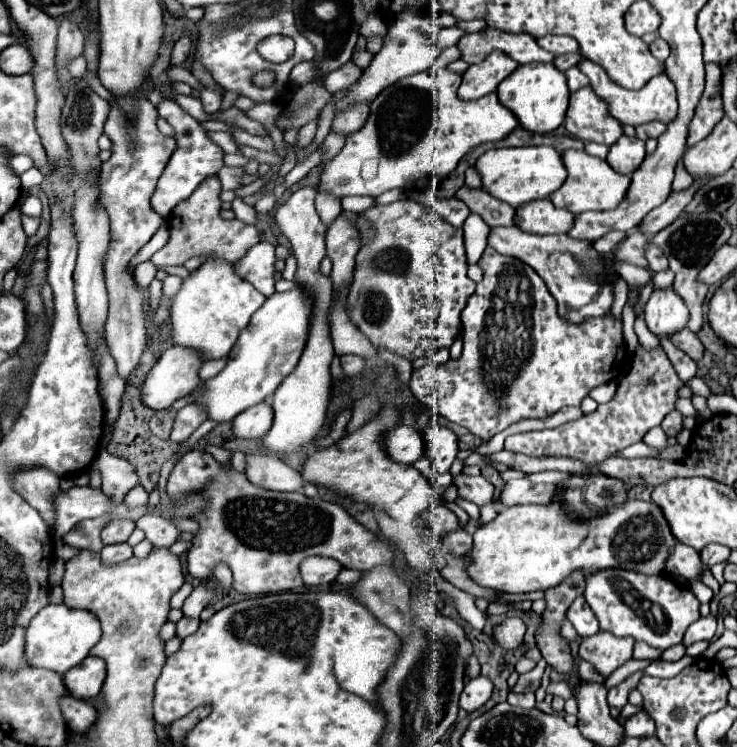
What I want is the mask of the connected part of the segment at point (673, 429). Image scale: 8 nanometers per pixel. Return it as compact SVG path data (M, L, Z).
M671 411L671 415L667 419L663 419L661 427L669 437L675 437L683 429L683 415L679 411Z

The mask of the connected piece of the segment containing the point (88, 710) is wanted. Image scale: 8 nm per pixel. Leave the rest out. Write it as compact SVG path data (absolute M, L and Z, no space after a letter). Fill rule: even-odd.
M65 697L61 703L63 703L61 709L63 709L65 721L71 731L85 731L95 721L97 711L93 709L93 705L79 701L75 697Z

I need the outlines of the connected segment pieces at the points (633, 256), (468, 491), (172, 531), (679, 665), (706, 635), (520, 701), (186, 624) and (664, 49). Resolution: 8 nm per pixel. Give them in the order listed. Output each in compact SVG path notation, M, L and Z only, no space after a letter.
M637 229L633 231L627 231L625 237L613 247L615 251L615 259L619 261L627 261L627 263L633 263L633 265L639 265L639 267L649 267L647 265L647 259L645 259L645 245L647 245L647 237L637 233Z
M459 473L453 477L453 483L459 489L459 497L473 501L475 505L485 505L493 501L493 485L483 475L465 475Z
M145 515L145 517L141 517L137 521L137 527L145 531L147 539L155 547L171 547L177 541L179 533L181 533L173 523L161 519L159 515Z
M683 657L675 663L669 663L669 661L663 661L663 659L655 659L649 667L643 669L643 675L651 675L651 677L675 677L677 673L681 673L689 663L693 663L691 657Z
M713 615L697 619L697 621L691 623L689 629L685 631L683 645L689 647L689 645L693 645L693 643L697 643L697 641L711 641L711 637L715 635L715 625L717 625L717 621L715 621Z
M509 693L507 701L509 701L511 705L521 705L521 707L527 707L527 709L535 707L535 695L533 695L533 693L525 693L525 695L515 695L515 693Z
M183 617L183 619L177 623L177 637L179 637L179 639L185 639L187 635L195 633L197 627L199 627L199 619L187 619L187 617Z
M659 37L655 43L651 43L649 49L651 49L653 57L659 59L659 61L665 61L665 59L669 57L669 47L667 47L667 43L665 43L661 37Z

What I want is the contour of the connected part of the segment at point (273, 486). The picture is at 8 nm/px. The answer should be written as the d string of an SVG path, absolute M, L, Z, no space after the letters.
M247 453L247 477L251 483L271 491L301 491L303 479L281 457L267 453Z

